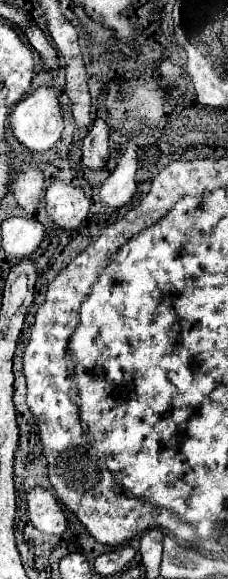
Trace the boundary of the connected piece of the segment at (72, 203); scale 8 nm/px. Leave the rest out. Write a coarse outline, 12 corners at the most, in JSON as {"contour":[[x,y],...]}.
{"contour":[[55,180],[47,212],[61,228],[77,228],[89,212],[81,188]]}

